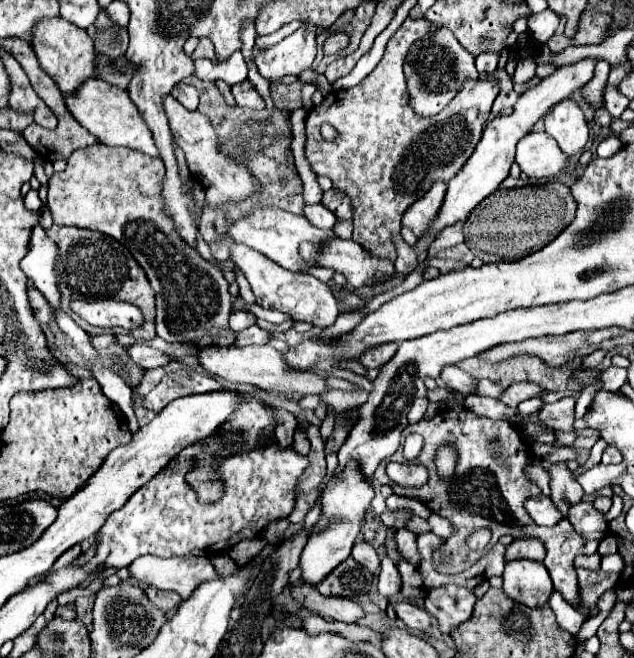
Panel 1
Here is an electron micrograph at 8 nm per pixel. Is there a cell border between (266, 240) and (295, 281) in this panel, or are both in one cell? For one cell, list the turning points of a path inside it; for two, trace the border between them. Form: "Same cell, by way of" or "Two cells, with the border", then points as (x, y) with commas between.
Two cells, with the border (239, 243), (264, 254), (264, 257), (271, 259), (273, 262), (276, 262), (276, 265), (282, 266), (284, 269), (293, 272), (305, 272)

